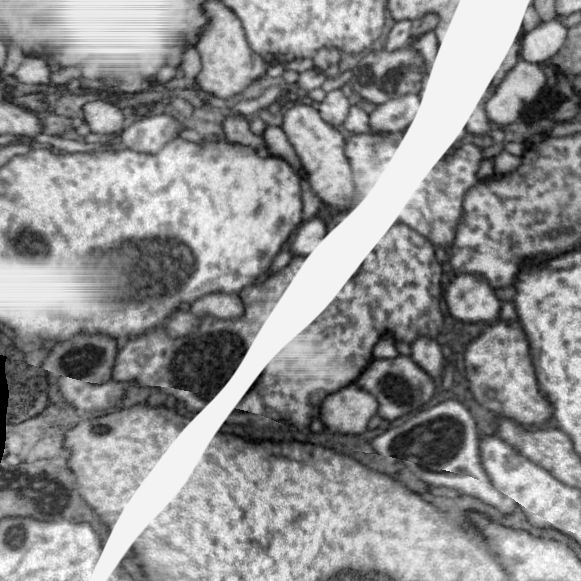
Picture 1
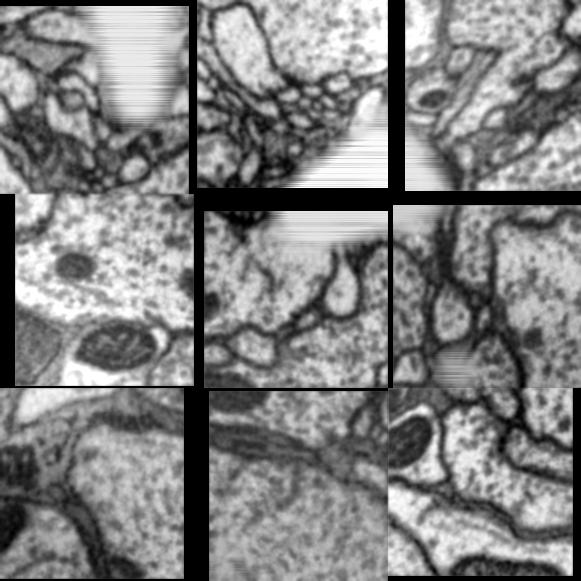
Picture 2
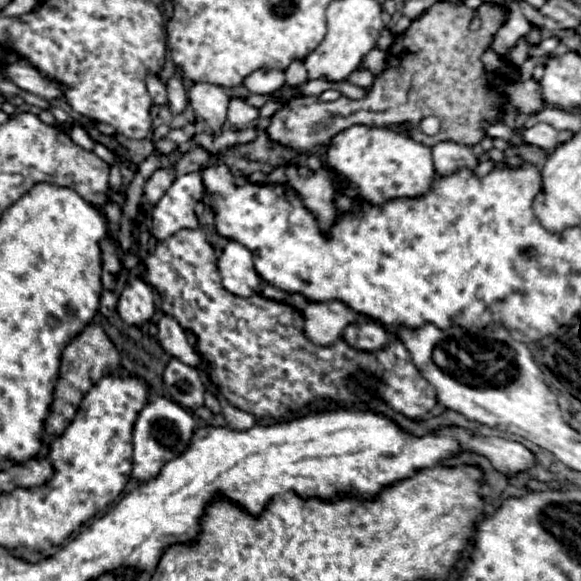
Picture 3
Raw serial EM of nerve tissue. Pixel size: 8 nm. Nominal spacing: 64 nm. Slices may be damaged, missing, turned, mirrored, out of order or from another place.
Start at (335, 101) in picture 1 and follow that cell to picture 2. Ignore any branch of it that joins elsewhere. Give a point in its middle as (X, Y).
(366, 108)

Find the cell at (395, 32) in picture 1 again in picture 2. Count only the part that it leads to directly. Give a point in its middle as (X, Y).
(461, 58)

